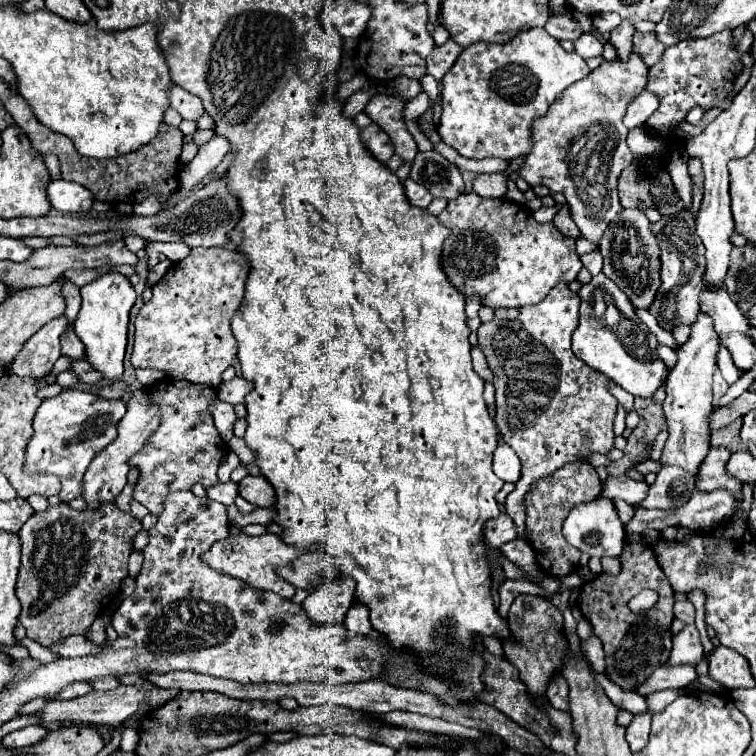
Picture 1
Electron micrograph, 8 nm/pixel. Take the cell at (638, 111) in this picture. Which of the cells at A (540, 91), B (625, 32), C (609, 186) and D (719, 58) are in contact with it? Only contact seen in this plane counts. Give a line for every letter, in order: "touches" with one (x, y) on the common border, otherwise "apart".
A: apart
B: apart
C: touches (627, 106)
D: touches (657, 106)

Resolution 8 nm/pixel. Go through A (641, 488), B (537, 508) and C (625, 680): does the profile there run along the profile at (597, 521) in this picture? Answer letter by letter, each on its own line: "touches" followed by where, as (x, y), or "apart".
A: touches (607, 497)
B: touches (565, 519)
C: touches (623, 548)

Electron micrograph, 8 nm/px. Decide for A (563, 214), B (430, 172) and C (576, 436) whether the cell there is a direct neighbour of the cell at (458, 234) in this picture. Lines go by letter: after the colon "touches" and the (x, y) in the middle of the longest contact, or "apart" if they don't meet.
A: touches (561, 231)
B: touches (457, 196)
C: touches (532, 303)

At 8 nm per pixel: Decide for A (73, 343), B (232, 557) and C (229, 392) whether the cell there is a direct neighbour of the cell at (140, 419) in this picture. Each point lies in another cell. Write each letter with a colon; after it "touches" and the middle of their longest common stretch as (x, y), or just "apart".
A: apart
B: apart
C: apart

